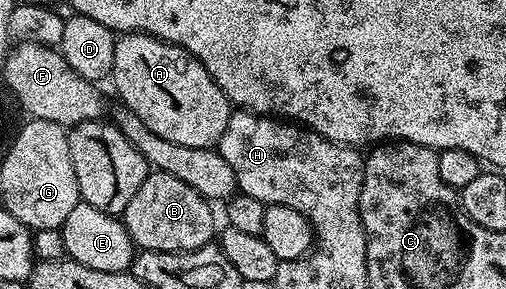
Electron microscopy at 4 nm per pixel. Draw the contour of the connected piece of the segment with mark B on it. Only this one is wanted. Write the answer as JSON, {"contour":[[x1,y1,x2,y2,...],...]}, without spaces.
{"contour":[[151,171,148,172,145,183,141,183,137,195,129,199,129,207,125,207,121,220,129,231,131,242,135,244,136,250,184,253,212,244,217,228,215,229,215,213,211,207,213,207,212,202,199,194,189,183,182,182,173,174]]}

